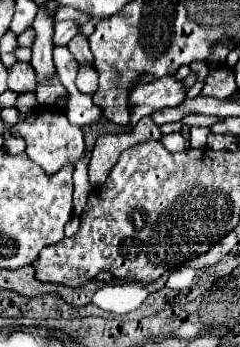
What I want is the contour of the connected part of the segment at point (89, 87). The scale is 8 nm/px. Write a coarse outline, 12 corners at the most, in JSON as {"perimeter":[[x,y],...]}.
{"perimeter":[[79,65],[77,89],[95,95],[99,73],[95,67]]}

